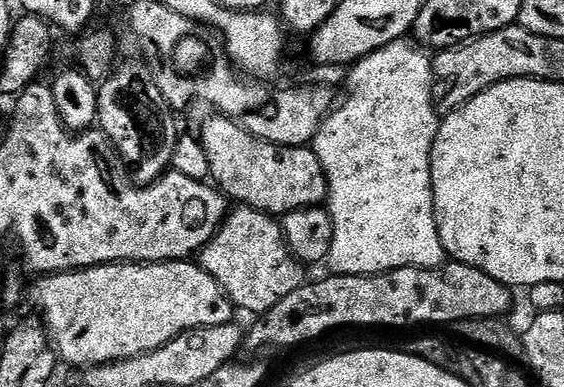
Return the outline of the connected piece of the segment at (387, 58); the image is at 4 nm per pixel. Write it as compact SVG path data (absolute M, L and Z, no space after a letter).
M408 39L397 40L364 56L348 72L345 101L322 122L311 145L327 178L327 207L335 226L328 267L339 276L374 276L396 268L440 268L447 257L433 209L431 150L439 113L433 109L430 53Z

